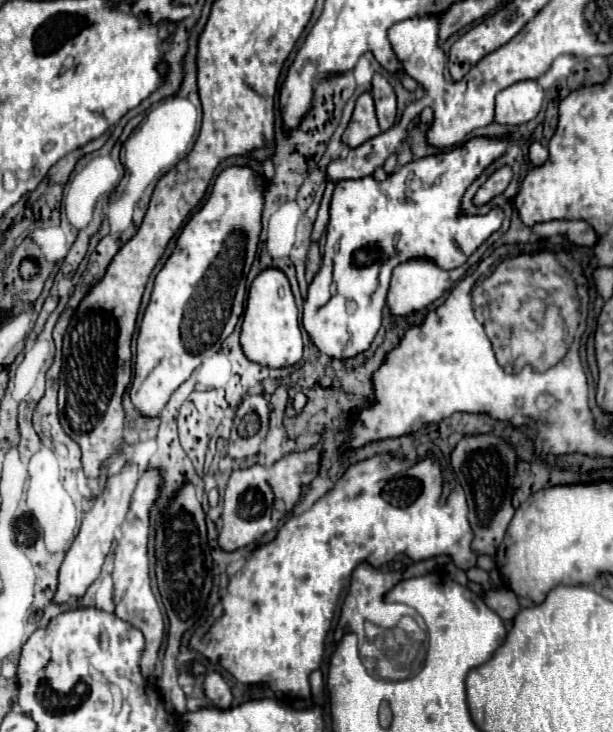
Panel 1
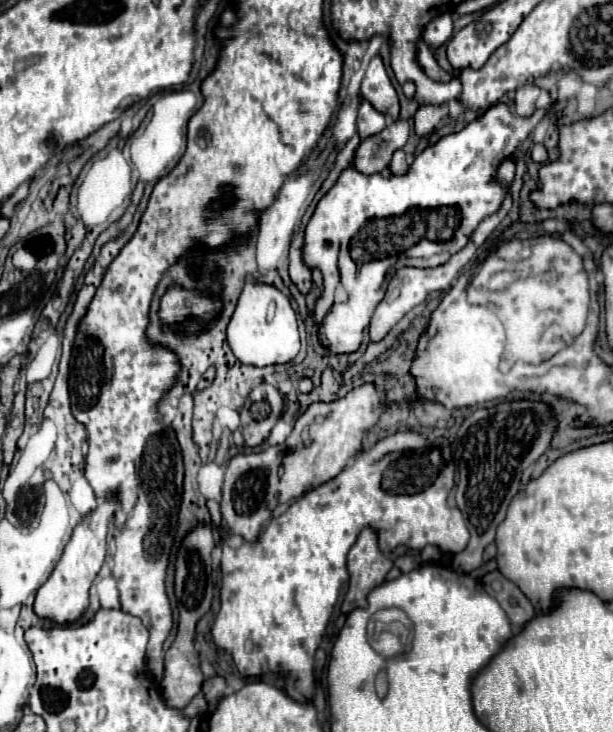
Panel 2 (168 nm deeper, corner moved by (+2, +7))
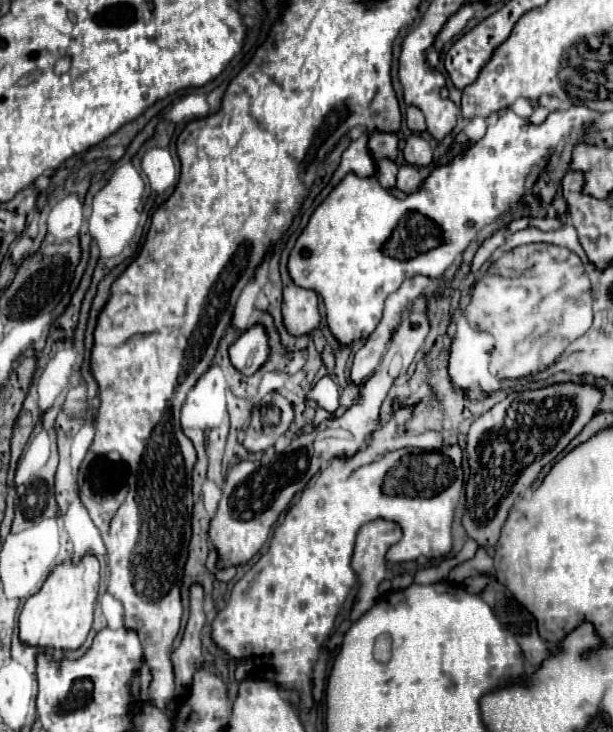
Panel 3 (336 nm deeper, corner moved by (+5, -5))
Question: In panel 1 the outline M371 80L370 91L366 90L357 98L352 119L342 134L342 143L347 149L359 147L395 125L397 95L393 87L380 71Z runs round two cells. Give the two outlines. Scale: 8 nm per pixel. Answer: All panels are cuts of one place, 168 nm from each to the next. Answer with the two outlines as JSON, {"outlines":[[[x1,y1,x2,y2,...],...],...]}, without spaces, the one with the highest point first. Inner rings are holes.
{"outlines":[[[377,72,371,80,370,92,374,101,375,113,380,130,384,132,395,125,397,95,395,95,393,87,382,72]],[[366,90,361,93,355,105,352,119,342,134,342,143,347,149,359,147,381,132,371,92]]]}

